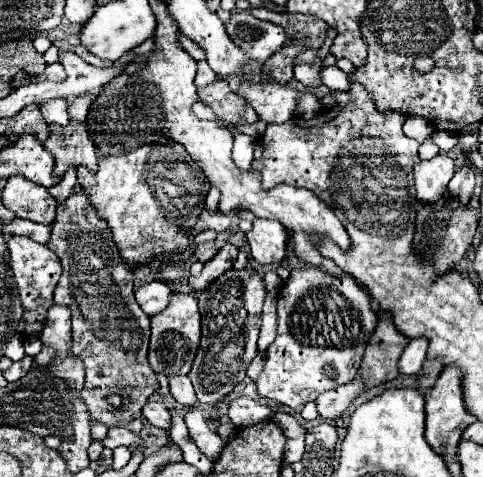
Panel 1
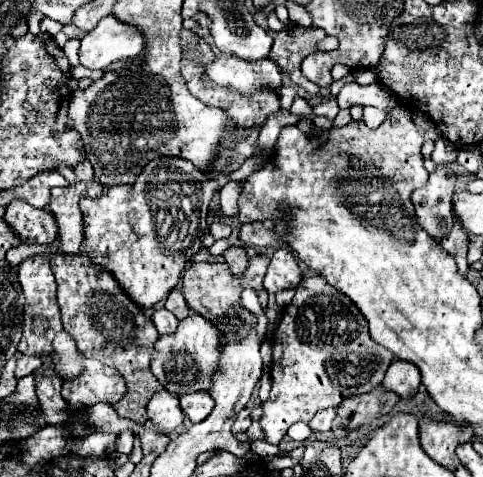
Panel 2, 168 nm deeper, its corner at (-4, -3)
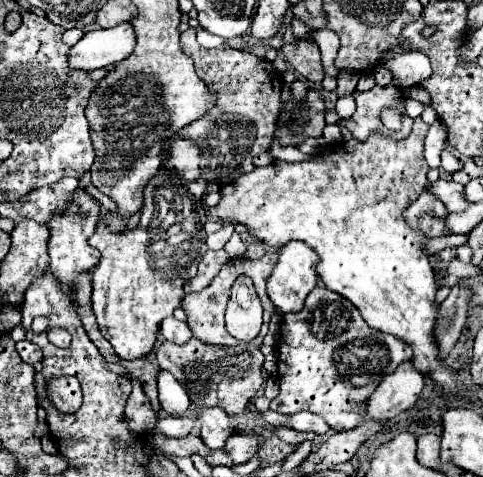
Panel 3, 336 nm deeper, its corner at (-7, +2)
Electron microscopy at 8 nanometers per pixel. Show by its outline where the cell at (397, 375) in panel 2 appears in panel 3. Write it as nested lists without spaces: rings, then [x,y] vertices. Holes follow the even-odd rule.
[[[401,363],[399,369],[387,375],[367,401],[371,421],[387,423],[399,413],[411,409],[423,389],[423,375],[411,363]]]

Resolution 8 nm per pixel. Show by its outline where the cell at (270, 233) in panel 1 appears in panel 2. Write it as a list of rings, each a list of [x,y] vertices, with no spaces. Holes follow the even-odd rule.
[[[278,248],[274,250],[268,272],[264,276],[264,288],[272,294],[284,288],[292,288],[300,284],[300,266],[296,258],[292,256],[290,248]]]

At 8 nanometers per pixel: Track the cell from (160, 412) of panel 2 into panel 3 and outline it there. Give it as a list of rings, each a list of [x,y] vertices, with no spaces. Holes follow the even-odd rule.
[[[161,369],[157,377],[157,387],[159,387],[159,403],[165,413],[177,417],[189,409],[191,401],[189,401],[187,391],[171,373]]]

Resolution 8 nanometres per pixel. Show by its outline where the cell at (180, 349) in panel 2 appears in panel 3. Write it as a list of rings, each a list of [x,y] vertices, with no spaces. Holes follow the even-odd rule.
[[[191,339],[185,345],[175,345],[165,341],[155,351],[157,363],[161,369],[173,373],[177,381],[187,389],[191,403],[195,405],[219,405],[229,415],[241,415],[249,401],[255,397],[259,387],[263,385],[263,353],[259,347],[245,343],[239,347],[215,347],[201,343],[199,339]]]

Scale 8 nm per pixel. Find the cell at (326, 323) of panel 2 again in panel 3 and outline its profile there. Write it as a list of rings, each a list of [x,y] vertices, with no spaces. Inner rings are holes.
[[[315,287],[299,313],[281,319],[279,339],[279,395],[271,401],[277,413],[311,411],[321,415],[333,431],[347,431],[359,425],[357,405],[365,403],[379,381],[393,373],[403,361],[411,361],[411,349],[393,335],[371,329],[361,313],[345,297]]]

